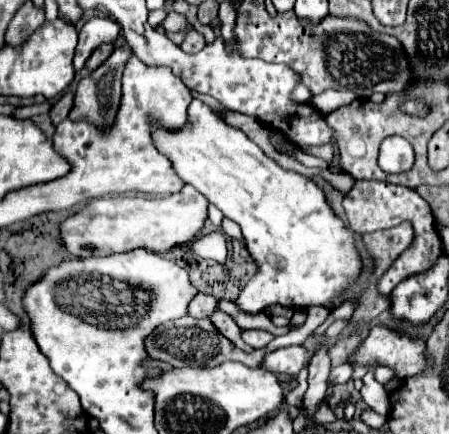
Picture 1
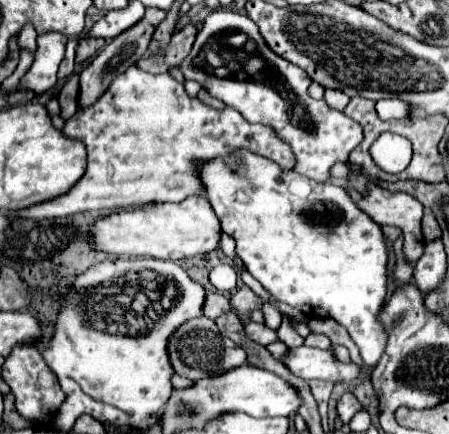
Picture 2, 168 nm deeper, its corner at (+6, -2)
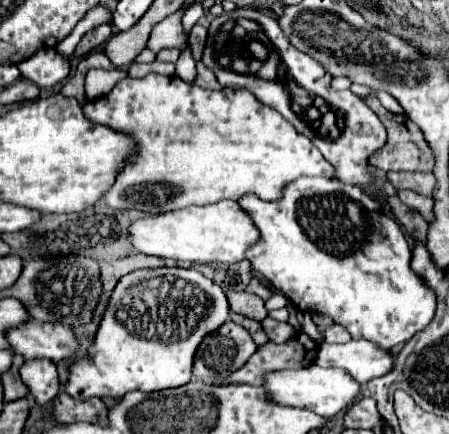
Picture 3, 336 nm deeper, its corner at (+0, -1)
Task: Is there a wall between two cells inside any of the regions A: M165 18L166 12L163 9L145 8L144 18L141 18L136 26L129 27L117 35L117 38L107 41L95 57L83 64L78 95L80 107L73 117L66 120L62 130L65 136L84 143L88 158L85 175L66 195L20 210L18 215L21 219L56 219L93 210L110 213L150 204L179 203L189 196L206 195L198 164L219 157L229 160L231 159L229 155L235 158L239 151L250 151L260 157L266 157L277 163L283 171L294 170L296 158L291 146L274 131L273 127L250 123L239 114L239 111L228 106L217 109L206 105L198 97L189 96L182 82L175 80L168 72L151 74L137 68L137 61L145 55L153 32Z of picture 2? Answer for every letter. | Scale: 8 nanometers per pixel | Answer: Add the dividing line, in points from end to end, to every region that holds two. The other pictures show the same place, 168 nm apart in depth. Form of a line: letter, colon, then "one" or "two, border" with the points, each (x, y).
A: two, border (135, 65), (132, 64), (121, 72), (96, 101), (86, 106), (80, 106)

